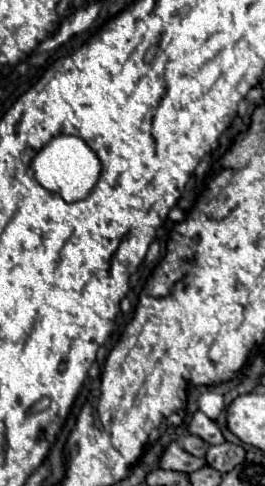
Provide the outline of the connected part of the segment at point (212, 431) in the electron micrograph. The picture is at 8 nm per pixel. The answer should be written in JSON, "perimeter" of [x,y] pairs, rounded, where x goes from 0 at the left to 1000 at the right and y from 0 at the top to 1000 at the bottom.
{"perimeter":[[[758,846],[728,850],[728,858],[721,858],[713,874],[706,874],[706,887],[743,895],[743,899],[758,899],[781,916],[819,916],[819,912],[849,907],[834,887],[826,887],[826,879],[774,850],[758,850]]]}

